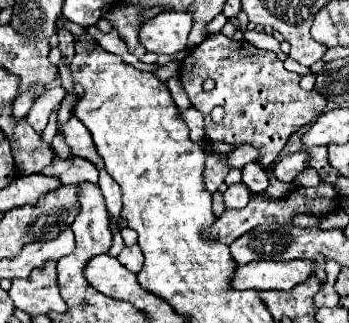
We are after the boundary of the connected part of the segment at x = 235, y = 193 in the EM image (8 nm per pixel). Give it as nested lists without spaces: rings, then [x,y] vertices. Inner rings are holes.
[[[237,182],[237,184],[231,184],[225,192],[223,192],[223,198],[225,198],[225,206],[227,208],[243,208],[247,206],[249,202],[249,188],[245,188],[243,182]]]

